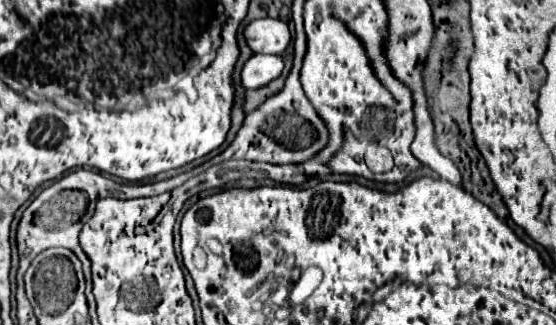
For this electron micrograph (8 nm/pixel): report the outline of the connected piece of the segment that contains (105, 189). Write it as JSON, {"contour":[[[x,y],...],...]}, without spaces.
{"contour":[[[77,168],[75,172],[63,176],[63,178],[77,178],[77,190],[83,190],[89,198],[87,208],[93,206],[93,202],[107,198],[107,196],[119,196],[119,184],[113,182],[111,178],[105,178],[99,172],[93,170],[85,170],[85,168]]]}

